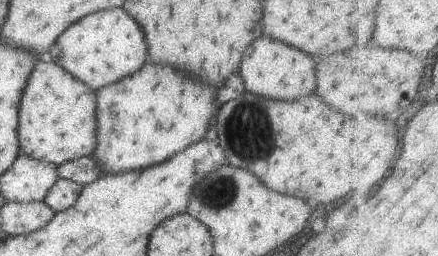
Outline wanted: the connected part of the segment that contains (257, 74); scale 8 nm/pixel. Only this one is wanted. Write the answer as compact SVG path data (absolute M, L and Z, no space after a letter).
M267 35L255 38L243 51L237 71L243 81L244 91L267 99L299 99L315 89L315 63L303 51L281 41L273 41Z

